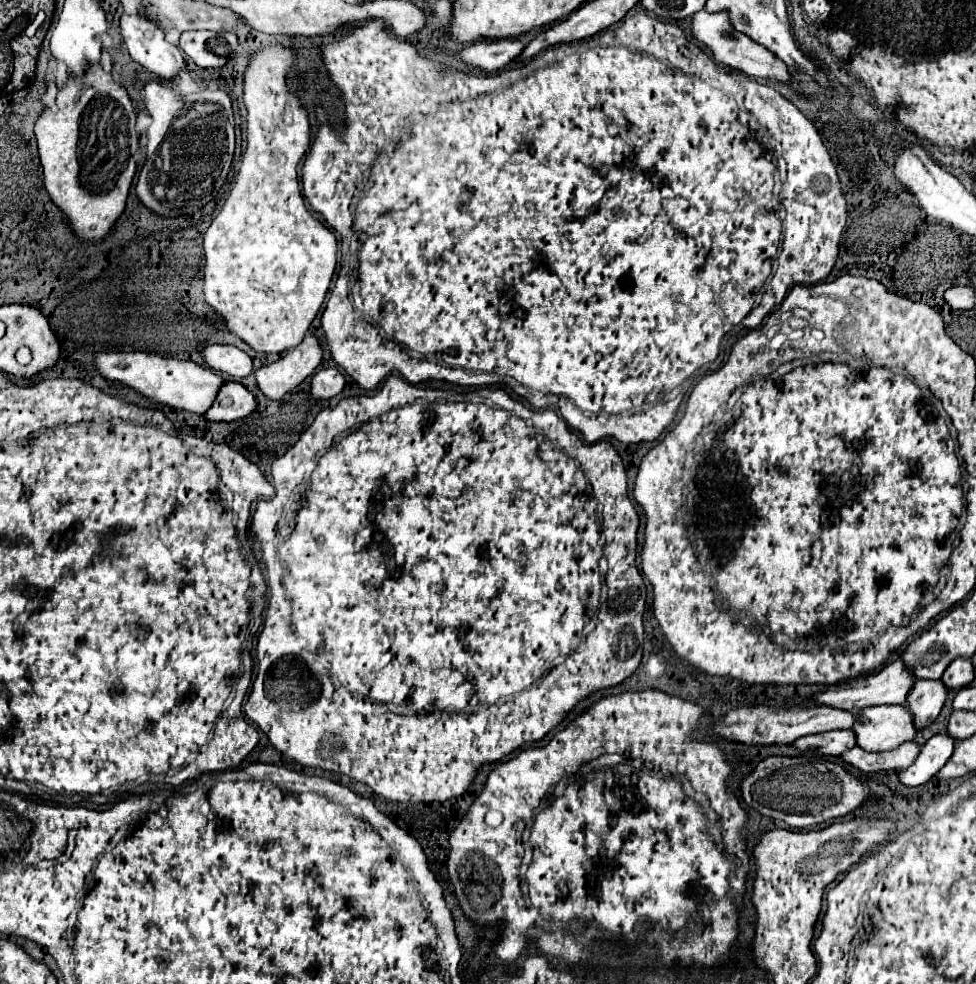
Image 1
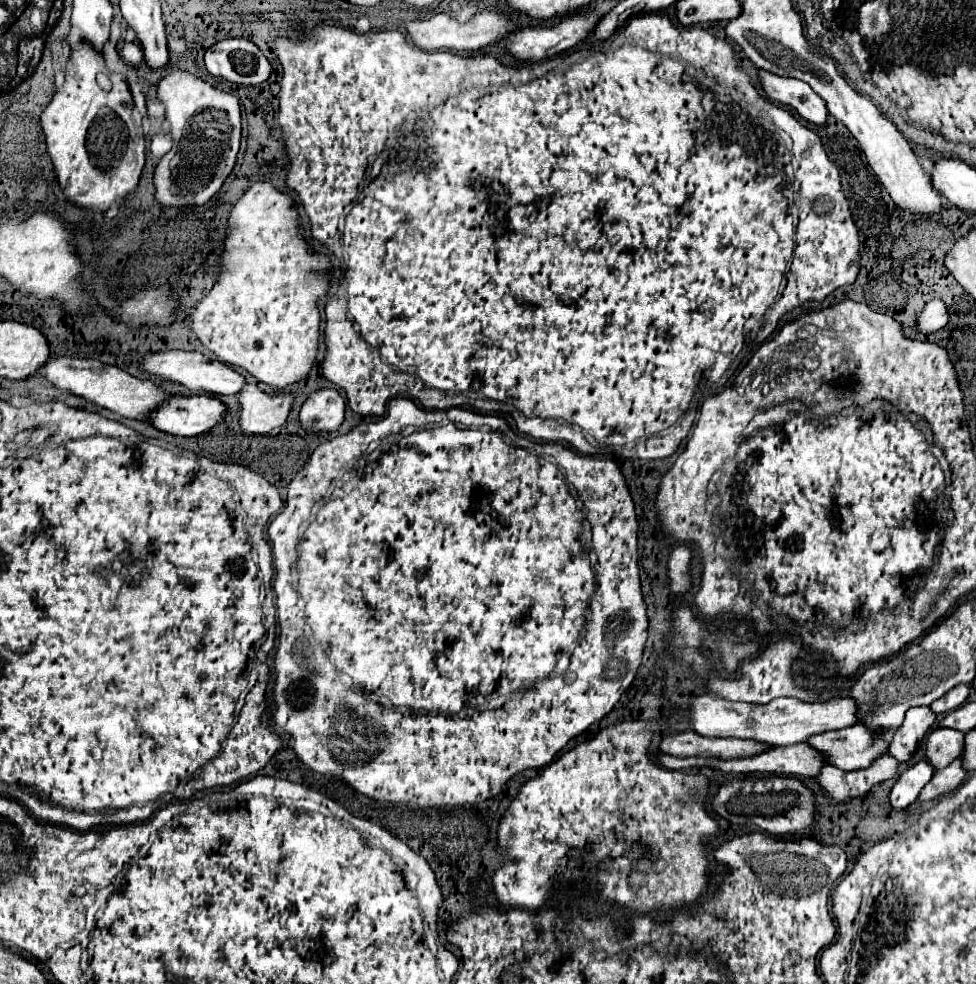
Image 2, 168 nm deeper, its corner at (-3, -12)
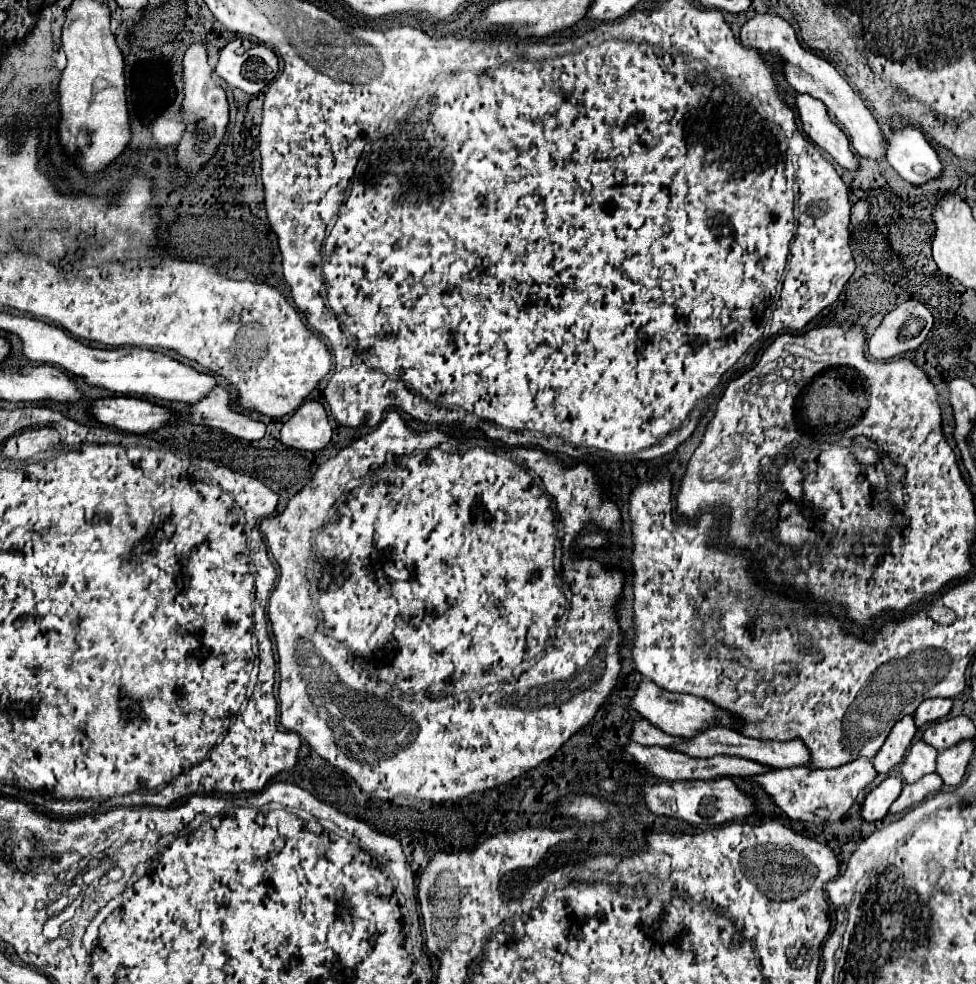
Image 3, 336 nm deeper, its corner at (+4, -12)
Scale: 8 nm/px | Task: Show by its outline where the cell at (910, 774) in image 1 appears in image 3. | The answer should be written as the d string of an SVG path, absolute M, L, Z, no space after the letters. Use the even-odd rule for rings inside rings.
M895 775L887 777L879 787L875 787L869 797L863 801L861 805L861 819L867 821L867 823L873 823L873 821L879 821L887 815L891 803L899 797L901 793L901 787L903 787L903 781Z

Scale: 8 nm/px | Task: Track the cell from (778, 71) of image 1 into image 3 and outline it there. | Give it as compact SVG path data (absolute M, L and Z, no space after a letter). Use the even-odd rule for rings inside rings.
M797 95L797 109L801 113L803 131L815 145L827 151L843 169L859 169L859 163L851 153L847 135L829 119L827 109L821 101L813 99L811 95Z

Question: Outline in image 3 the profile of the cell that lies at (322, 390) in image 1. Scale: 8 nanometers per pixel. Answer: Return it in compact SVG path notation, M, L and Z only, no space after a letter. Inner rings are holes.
M305 401L283 425L279 441L299 451L319 451L331 441L329 417L319 401Z

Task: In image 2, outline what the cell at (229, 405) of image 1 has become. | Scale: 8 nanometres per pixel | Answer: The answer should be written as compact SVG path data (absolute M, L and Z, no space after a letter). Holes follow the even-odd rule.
M194 395L166 401L152 413L152 425L164 433L194 437L224 421L228 407L214 395Z

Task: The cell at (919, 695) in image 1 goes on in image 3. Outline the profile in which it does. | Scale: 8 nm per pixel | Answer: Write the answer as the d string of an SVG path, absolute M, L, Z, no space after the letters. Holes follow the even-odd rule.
M911 715L903 717L891 729L891 733L887 737L887 743L883 745L883 749L873 759L873 767L875 767L877 773L889 773L895 765L899 765L903 761L903 755L909 749L915 731L917 729L915 729L915 723L913 723Z

